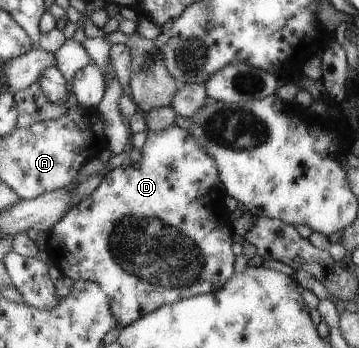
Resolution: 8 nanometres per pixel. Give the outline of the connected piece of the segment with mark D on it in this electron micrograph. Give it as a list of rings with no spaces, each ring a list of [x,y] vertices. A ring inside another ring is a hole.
[[[176,125],[162,132],[152,132],[150,130],[141,152],[142,158],[136,164],[120,165],[109,171],[96,190],[80,201],[79,204],[75,204],[68,211],[68,214],[51,228],[46,242],[46,251],[50,254],[50,260],[57,266],[62,275],[71,278],[73,281],[95,282],[102,288],[104,294],[110,300],[110,308],[114,318],[116,318],[115,329],[118,332],[131,322],[138,320],[140,316],[150,314],[150,312],[154,312],[154,310],[158,310],[166,304],[172,304],[197,294],[211,293],[222,288],[235,273],[235,256],[232,251],[235,233],[233,232],[233,223],[230,221],[230,212],[224,207],[226,194],[220,185],[219,170],[214,158],[204,148],[198,146],[194,136],[190,136],[189,130]]]

